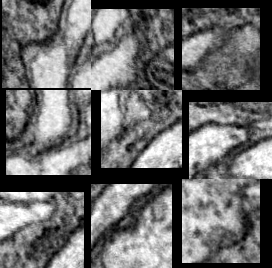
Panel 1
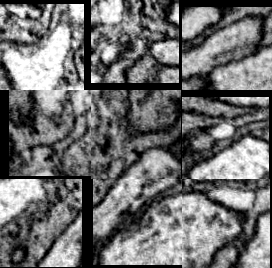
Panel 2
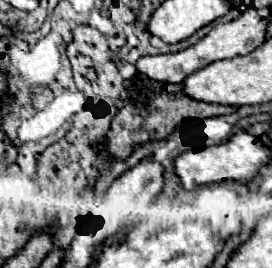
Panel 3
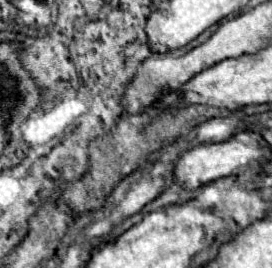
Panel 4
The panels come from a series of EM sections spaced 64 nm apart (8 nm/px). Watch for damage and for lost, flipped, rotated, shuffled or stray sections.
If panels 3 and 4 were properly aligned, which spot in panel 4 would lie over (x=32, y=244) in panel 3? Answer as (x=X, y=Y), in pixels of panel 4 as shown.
(x=25, y=249)

